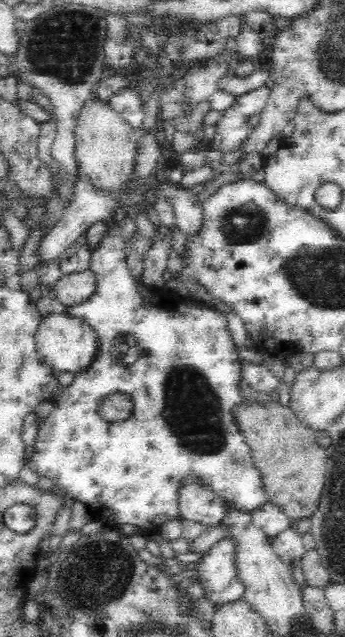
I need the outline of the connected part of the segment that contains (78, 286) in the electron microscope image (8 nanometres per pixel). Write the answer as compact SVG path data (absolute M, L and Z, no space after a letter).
M89 268L85 272L62 276L54 293L62 305L71 307L86 302L96 292L96 288L96 275Z

